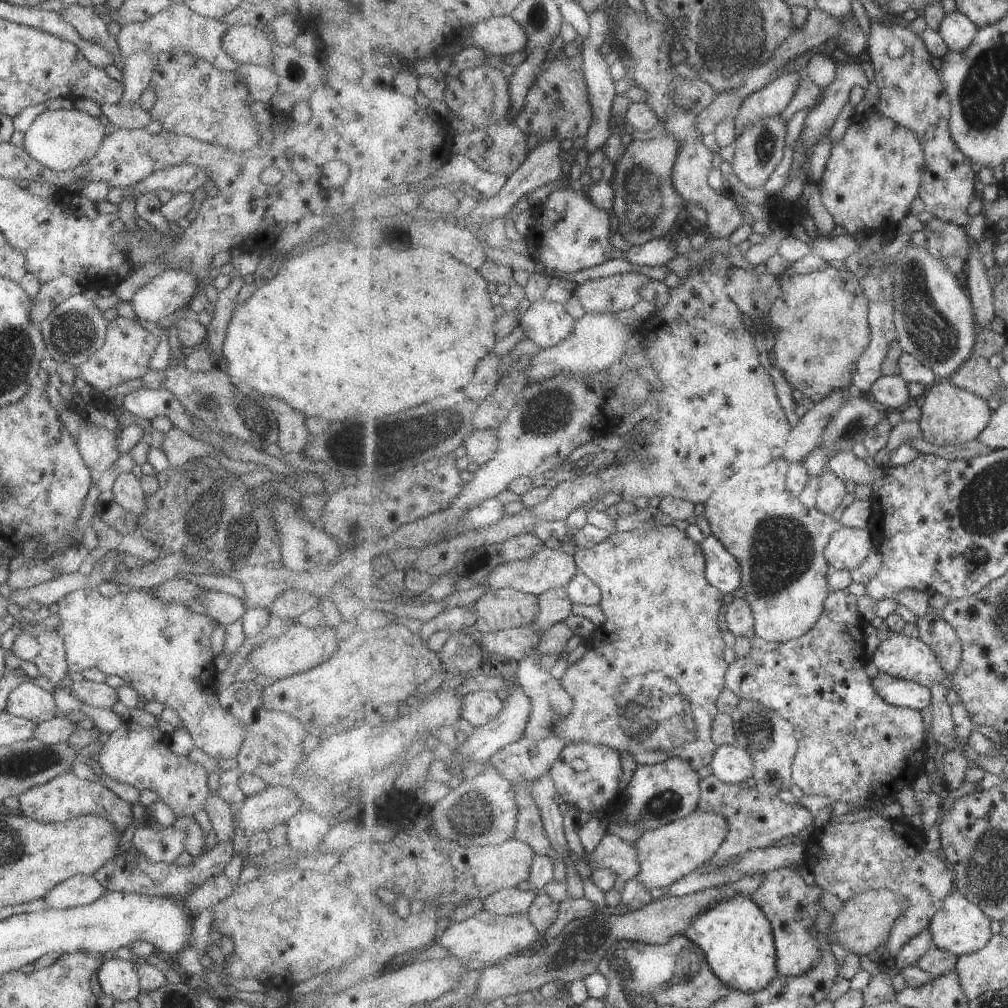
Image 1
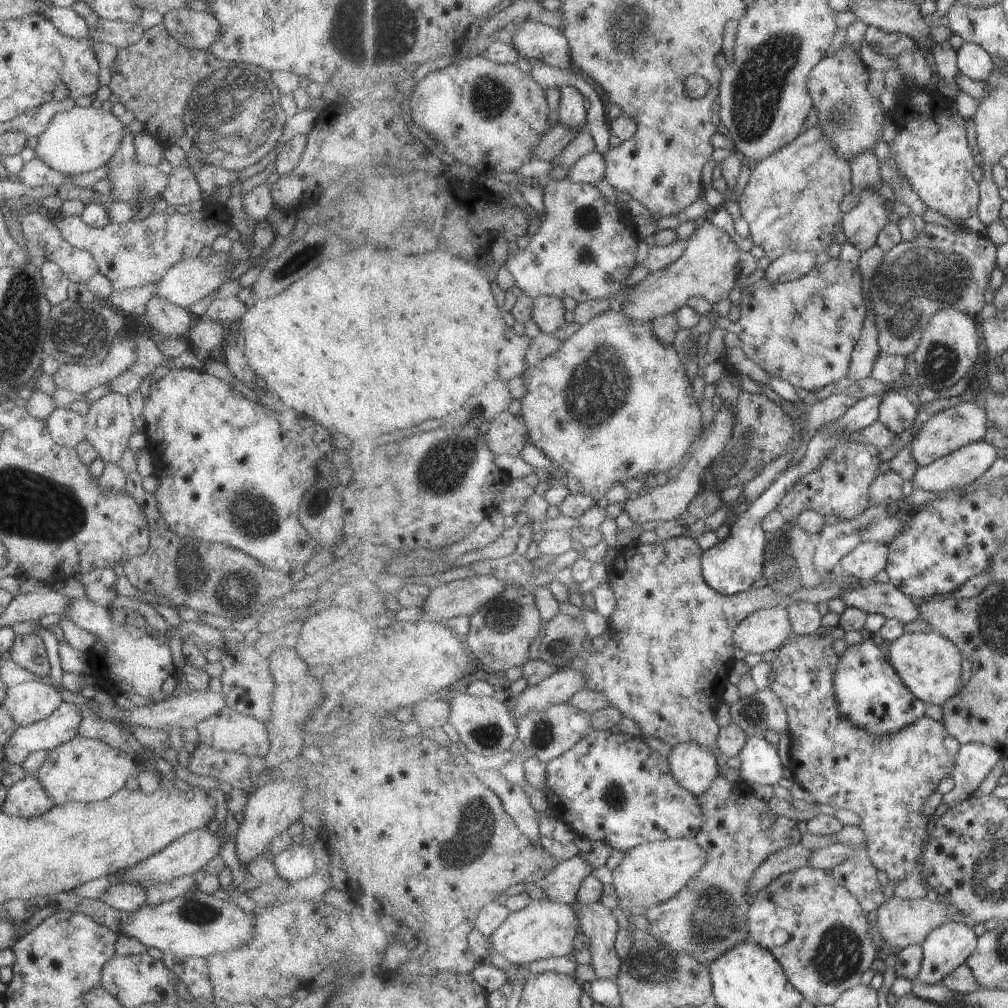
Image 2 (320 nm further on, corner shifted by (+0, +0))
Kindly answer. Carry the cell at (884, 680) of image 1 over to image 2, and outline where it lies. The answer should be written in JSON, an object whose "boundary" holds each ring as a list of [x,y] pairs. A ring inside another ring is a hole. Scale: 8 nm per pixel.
{"boundary":[[[870,639],[862,641],[858,645],[850,645],[842,653],[835,671],[834,687],[840,714],[854,727],[865,729],[867,733],[876,737],[889,737],[913,723],[917,723],[926,716],[928,709],[928,705],[916,697],[904,680],[901,680],[900,674],[897,674],[895,668],[885,658],[883,650]]]}

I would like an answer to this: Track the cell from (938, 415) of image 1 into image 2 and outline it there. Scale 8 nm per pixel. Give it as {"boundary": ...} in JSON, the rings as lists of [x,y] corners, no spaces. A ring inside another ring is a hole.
{"boundary":[[[975,400],[963,401],[954,407],[934,414],[923,424],[911,443],[911,458],[918,467],[933,464],[936,460],[960,451],[963,447],[983,441],[990,425],[986,409],[978,405]]]}

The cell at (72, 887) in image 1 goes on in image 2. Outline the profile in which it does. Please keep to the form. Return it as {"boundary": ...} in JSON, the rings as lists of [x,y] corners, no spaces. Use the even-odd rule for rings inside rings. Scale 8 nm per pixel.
{"boundary":[[[145,881],[142,883],[116,883],[108,885],[102,900],[108,907],[127,912],[135,911],[143,905],[146,899],[144,889]]]}

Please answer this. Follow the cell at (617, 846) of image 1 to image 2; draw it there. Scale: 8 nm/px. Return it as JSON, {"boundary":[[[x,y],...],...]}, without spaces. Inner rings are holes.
{"boundary":[[[581,854],[576,855],[572,859],[567,859],[562,863],[559,863],[553,872],[550,872],[544,879],[538,884],[548,897],[547,900],[555,901],[558,903],[565,903],[572,905],[577,902],[578,894],[584,878],[591,875],[591,872],[595,870],[589,862],[585,861]]]}

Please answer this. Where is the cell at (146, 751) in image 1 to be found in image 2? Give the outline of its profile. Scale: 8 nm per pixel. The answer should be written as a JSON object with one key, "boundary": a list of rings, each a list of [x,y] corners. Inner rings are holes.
{"boundary":[[[75,735],[48,751],[46,760],[43,760],[33,776],[40,782],[52,804],[58,805],[66,802],[88,803],[103,800],[123,788],[127,778],[137,778],[141,769],[155,769],[153,754],[150,754],[150,757],[142,753],[127,756],[97,739]]]}

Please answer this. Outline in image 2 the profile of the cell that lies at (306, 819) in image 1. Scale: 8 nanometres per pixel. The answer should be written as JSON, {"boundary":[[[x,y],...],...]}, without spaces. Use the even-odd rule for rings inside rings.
{"boundary":[[[296,839],[291,847],[272,857],[276,873],[291,883],[313,874],[316,870],[308,843]]]}

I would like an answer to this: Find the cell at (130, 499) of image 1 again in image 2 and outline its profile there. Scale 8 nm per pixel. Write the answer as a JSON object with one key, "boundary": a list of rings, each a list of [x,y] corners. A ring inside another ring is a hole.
{"boundary":[[[107,393],[88,405],[84,416],[84,438],[87,439],[103,463],[115,463],[127,444],[127,438],[136,431],[131,416],[131,401],[126,395]]]}

